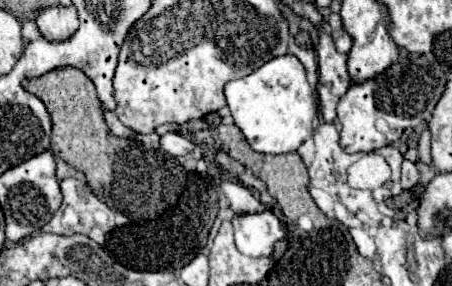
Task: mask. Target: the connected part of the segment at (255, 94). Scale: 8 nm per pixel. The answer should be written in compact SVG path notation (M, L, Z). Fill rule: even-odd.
M295 54L277 56L245 78L227 82L227 106L255 152L285 154L297 150L311 134L317 118L317 100L307 82L307 72Z

